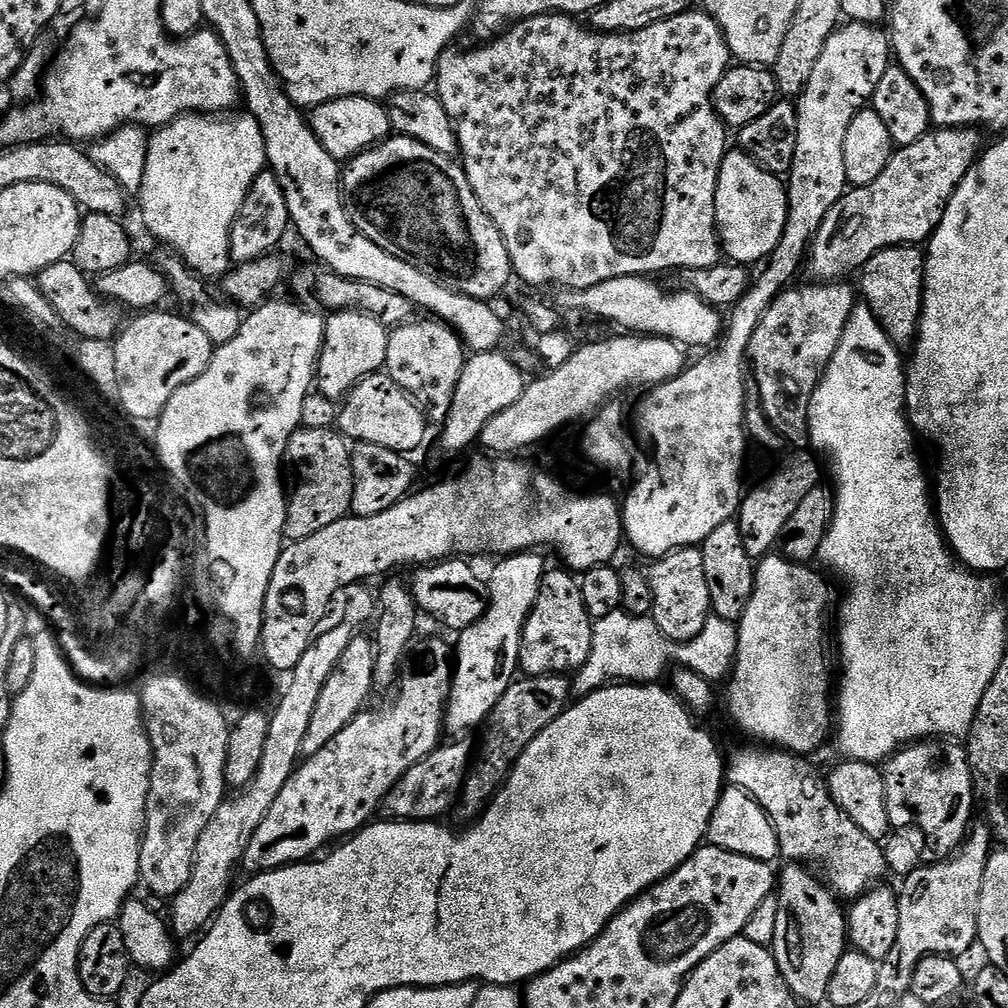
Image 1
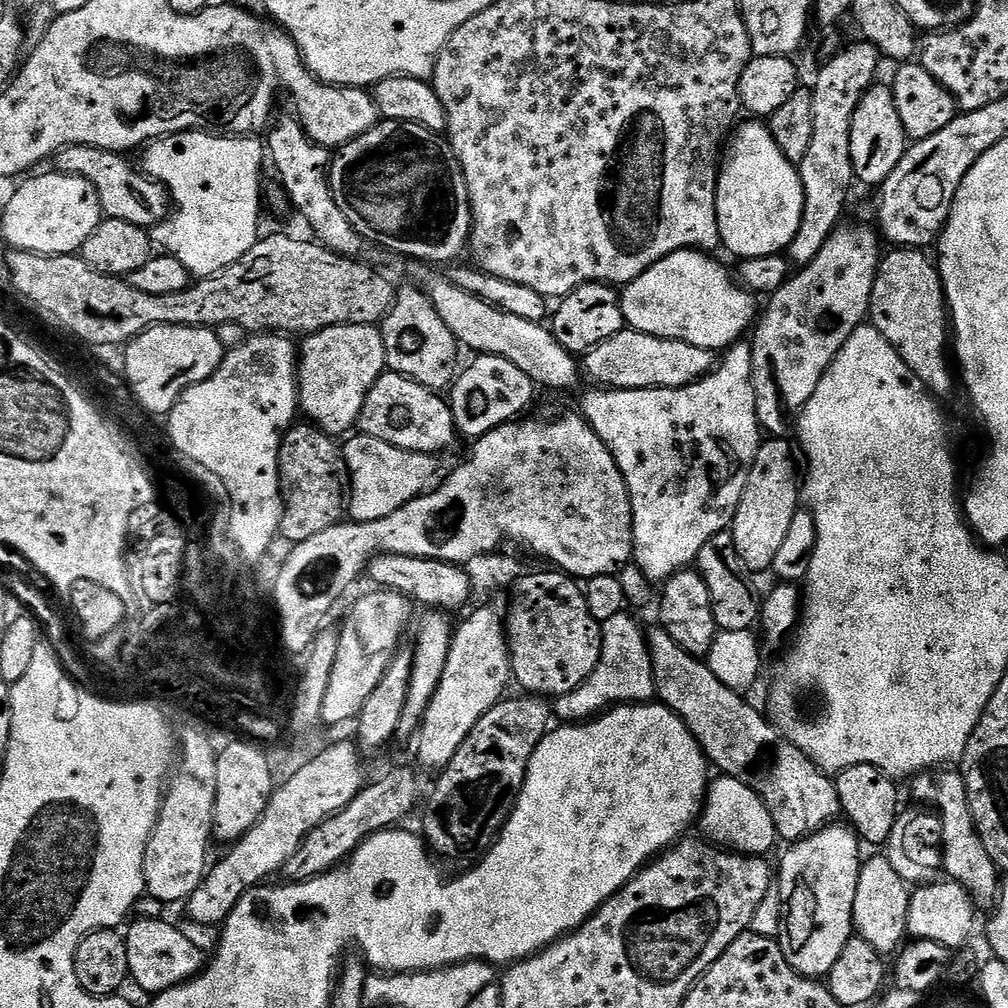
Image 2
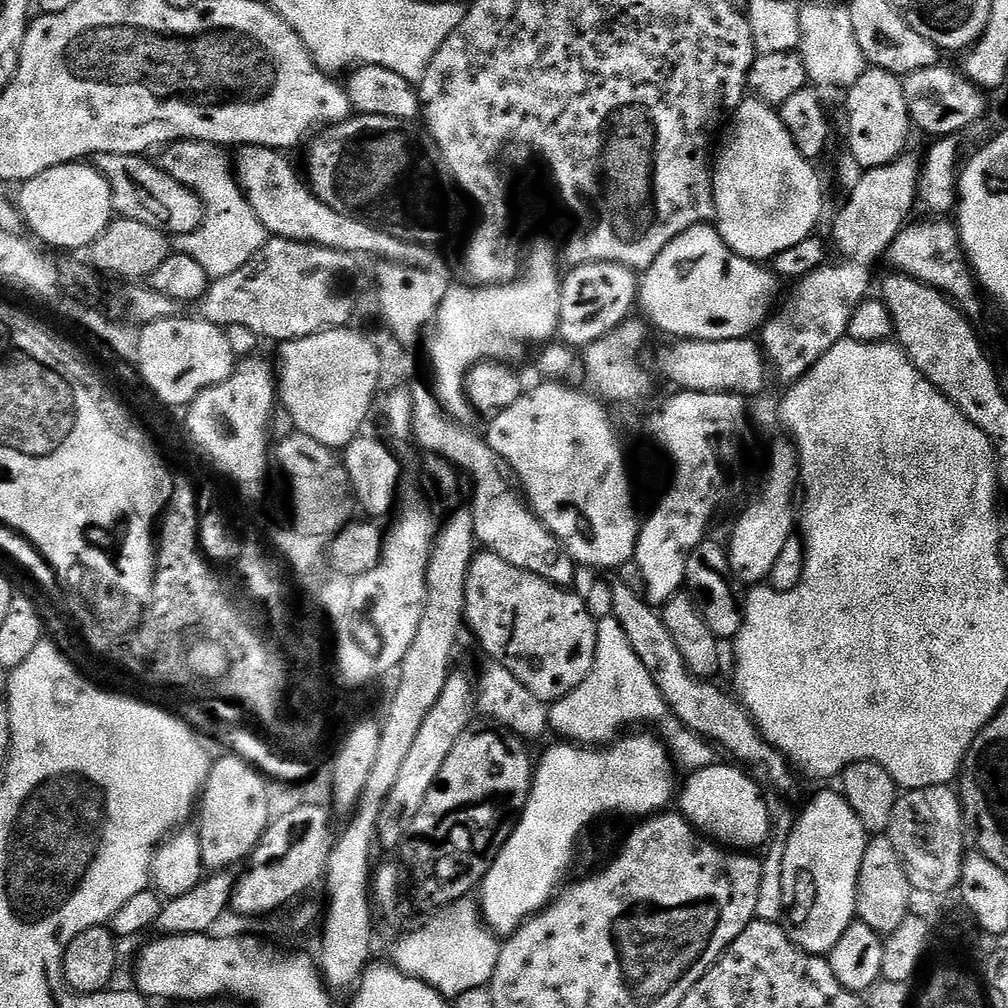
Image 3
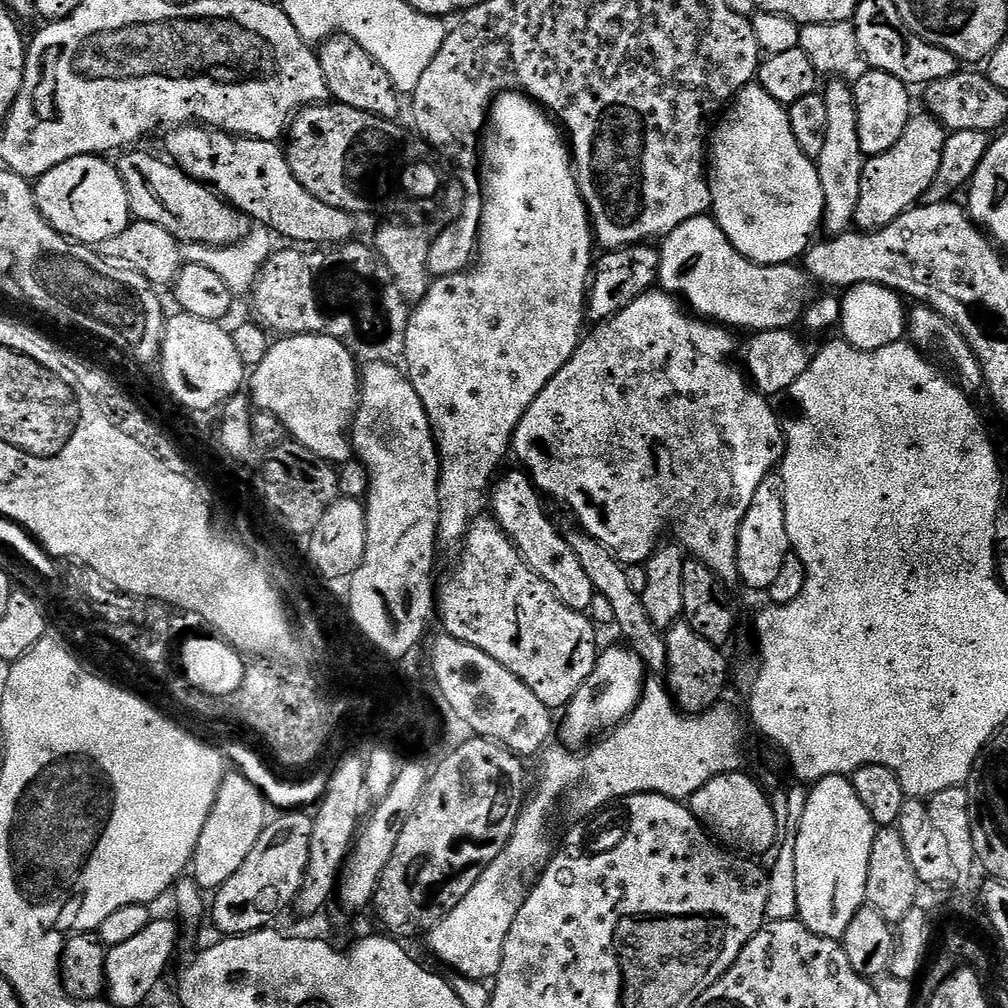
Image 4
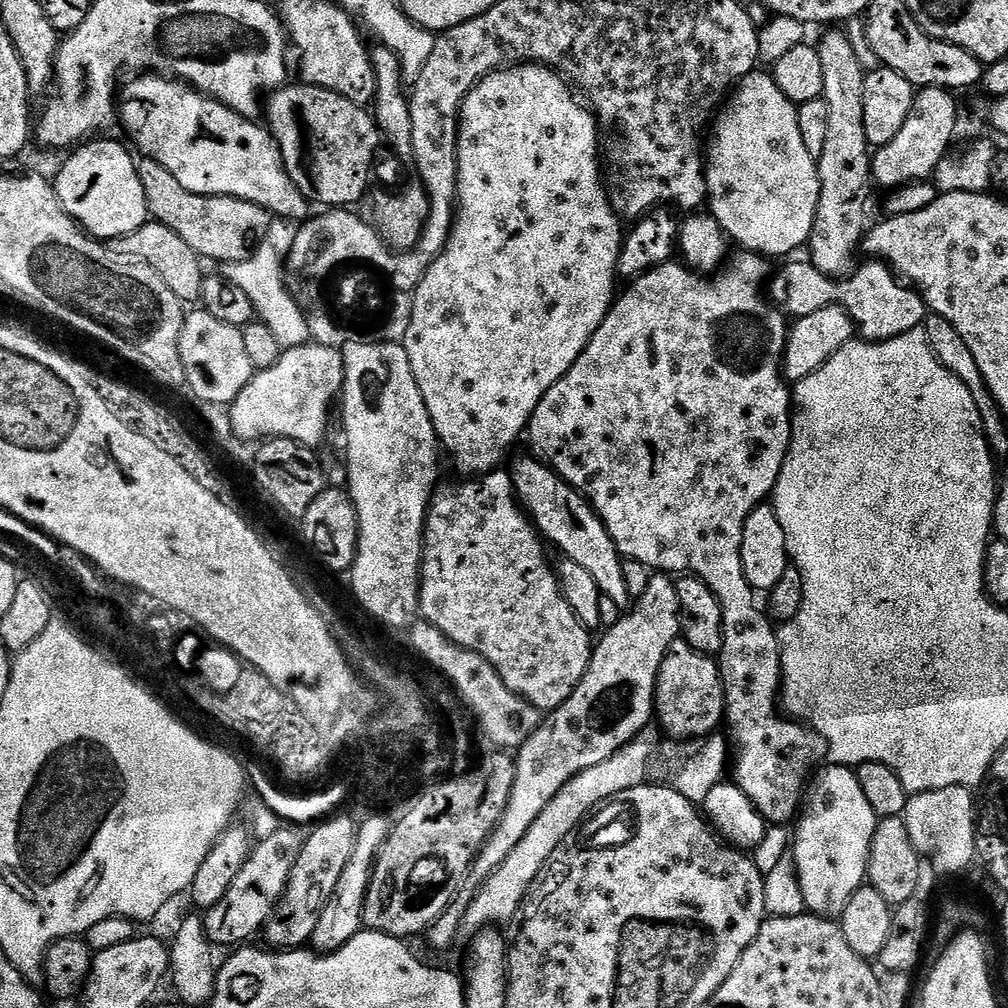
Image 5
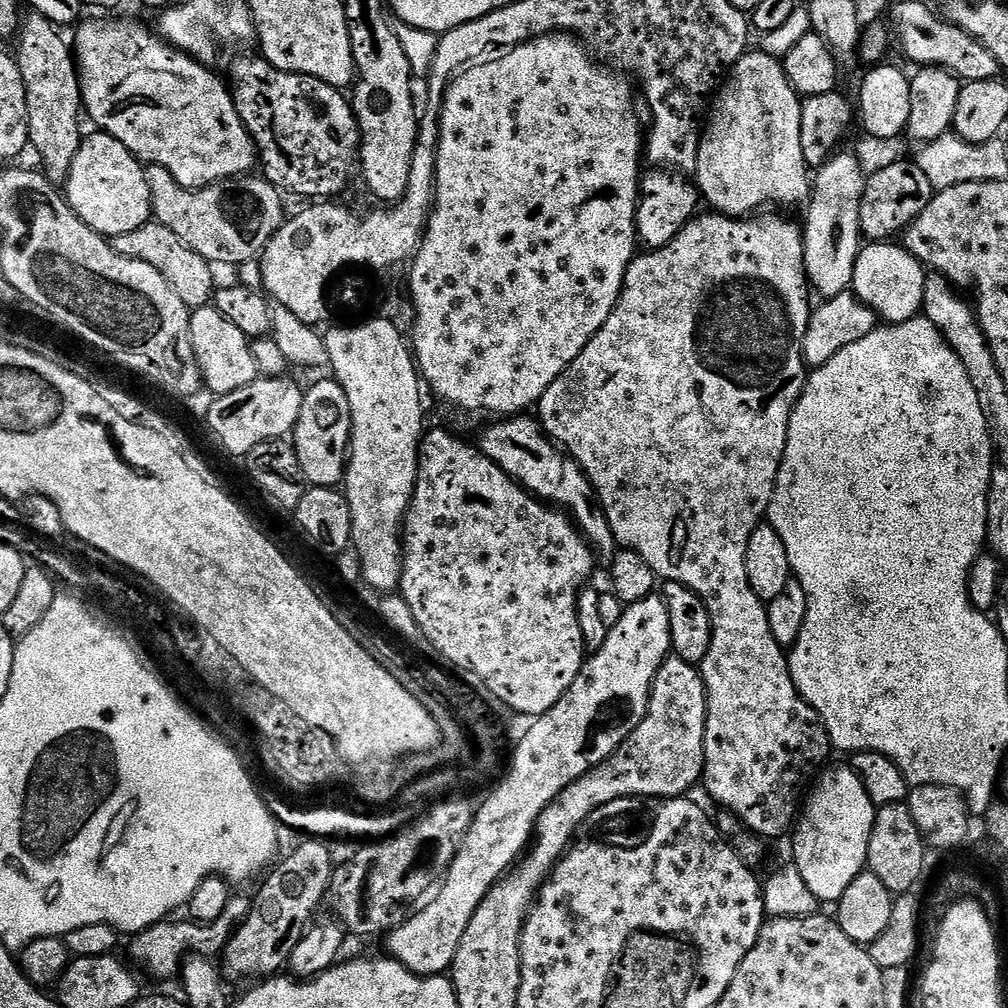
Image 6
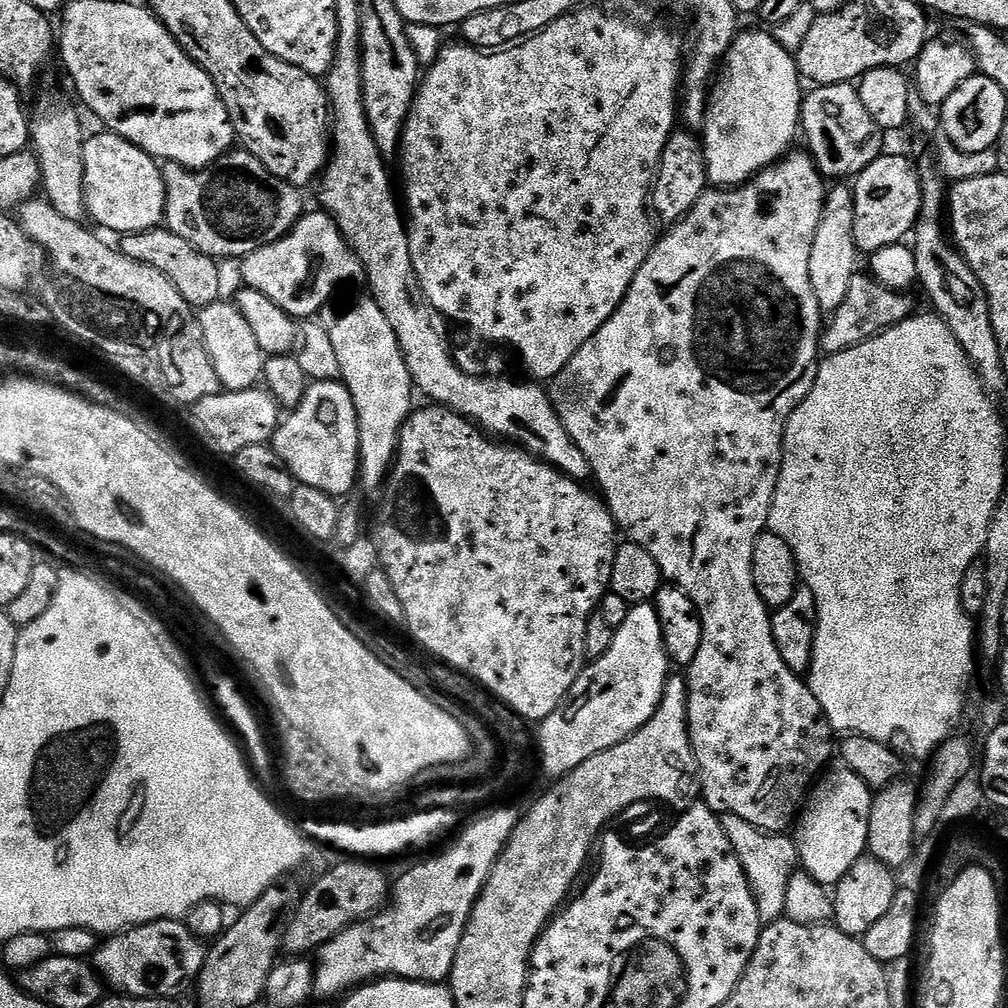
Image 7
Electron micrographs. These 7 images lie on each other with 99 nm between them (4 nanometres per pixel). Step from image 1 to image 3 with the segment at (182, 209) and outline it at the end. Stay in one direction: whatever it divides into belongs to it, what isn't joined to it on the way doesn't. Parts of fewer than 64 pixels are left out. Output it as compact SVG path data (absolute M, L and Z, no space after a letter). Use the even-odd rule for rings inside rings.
M181 140L167 145L162 152L164 157L158 160L164 171L192 189L204 203L204 223L196 232L175 237L174 248L176 252L194 258L194 262L198 262L212 280L221 280L226 278L226 274L234 274L234 270L242 270L242 266L246 266L246 262L250 262L250 258L254 258L254 254L258 254L258 250L262 250L264 243L270 239L269 232L254 214L254 206L250 206L240 189L233 157L224 152L227 151L219 144Z

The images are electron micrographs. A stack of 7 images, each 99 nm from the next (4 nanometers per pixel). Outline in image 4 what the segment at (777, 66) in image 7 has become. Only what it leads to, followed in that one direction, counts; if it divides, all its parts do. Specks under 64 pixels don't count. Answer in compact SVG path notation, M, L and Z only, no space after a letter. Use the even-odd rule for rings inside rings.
M758 82L746 85L736 95L736 99L727 105L723 115L715 121L710 132L710 167L707 169L707 173L710 194L712 195L711 215L726 234L726 238L730 238L730 242L734 246L734 250L738 250L738 254L742 254L748 260L753 260L755 264L790 264L799 261L799 256L801 255L801 259L809 251L810 245L813 243L812 235L816 231L818 233L821 231L824 218L824 195L822 194L820 175L814 161L804 153L802 146L798 146L798 138L794 138L794 130L790 128L787 107L774 98L770 98L770 94L766 94L766 90Z

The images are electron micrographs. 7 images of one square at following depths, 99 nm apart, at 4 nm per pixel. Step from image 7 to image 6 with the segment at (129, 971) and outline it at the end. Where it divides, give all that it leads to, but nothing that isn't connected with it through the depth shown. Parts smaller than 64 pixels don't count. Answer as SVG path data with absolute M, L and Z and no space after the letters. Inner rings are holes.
M233 894L230 902L226 902L226 910L222 910L222 918L209 924L161 922L150 926L145 932L135 933L133 940L136 941L132 944L132 956L154 979L175 981L189 956L219 957L233 934L246 922L251 908L252 900L249 897Z

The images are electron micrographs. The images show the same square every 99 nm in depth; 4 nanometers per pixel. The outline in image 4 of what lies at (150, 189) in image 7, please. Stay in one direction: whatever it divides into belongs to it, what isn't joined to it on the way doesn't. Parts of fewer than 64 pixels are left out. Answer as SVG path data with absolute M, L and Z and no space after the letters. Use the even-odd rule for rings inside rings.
M100 154L70 158L35 181L36 201L46 222L80 244L98 246L106 238L122 234L133 219L120 169L108 160Z

